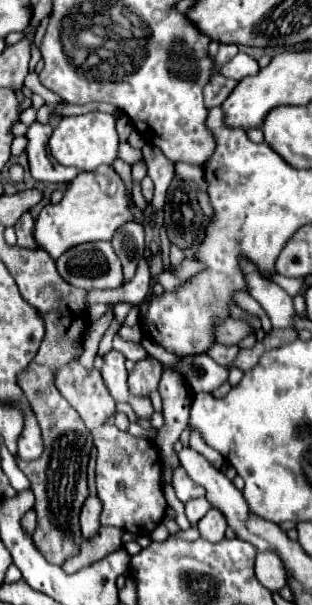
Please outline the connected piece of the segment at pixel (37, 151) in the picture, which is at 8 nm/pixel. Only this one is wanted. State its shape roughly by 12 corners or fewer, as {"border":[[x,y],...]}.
{"border":[[52,126],[28,128],[26,154],[38,182],[70,182],[80,170],[54,168],[48,154]]}

